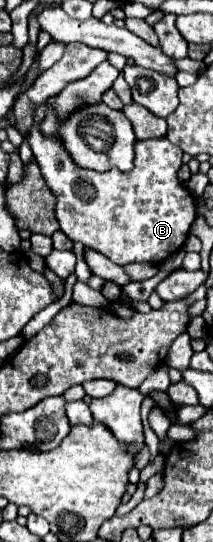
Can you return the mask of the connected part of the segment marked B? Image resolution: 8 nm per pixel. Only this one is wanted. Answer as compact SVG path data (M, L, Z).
M37 104L27 140L41 176L57 200L55 216L59 230L69 240L101 252L119 266L131 262L161 264L167 256L183 248L197 212L191 192L179 186L177 180L177 170L183 164L181 148L171 144L167 138L137 140L132 170L109 170L99 174L77 166L59 136L45 136L41 132L41 120L43 104Z

